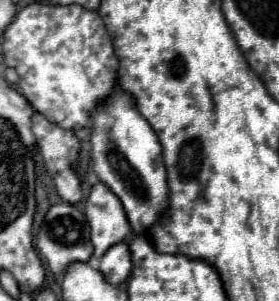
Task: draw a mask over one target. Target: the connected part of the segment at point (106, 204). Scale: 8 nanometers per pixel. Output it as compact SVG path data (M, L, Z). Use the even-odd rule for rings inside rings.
M102 182L92 188L84 214L90 222L90 238L96 258L100 258L112 244L124 240L132 230L118 196Z

